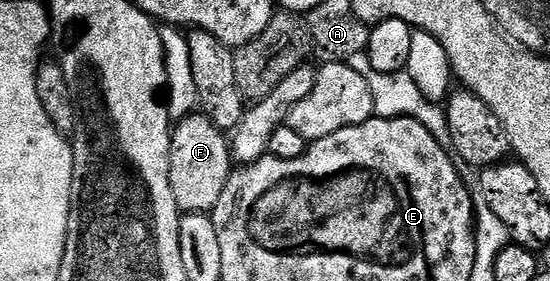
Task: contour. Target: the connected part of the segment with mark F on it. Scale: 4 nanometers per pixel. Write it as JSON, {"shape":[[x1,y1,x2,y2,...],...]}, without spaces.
{"shape":[[192,112,186,118,178,119,171,131,171,151,169,152,169,184,173,188,173,200,177,200,183,214,205,214,214,210,225,184,231,178,233,159,228,135,218,130,201,112]]}

